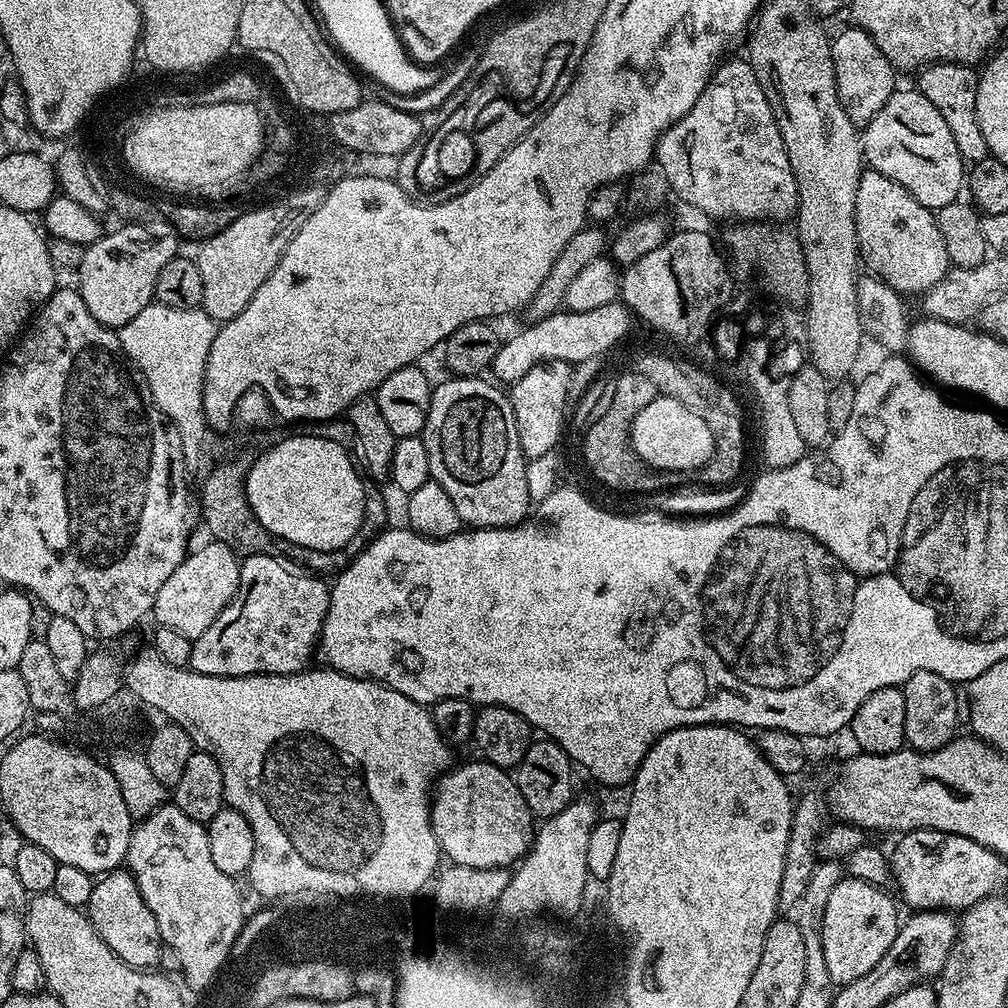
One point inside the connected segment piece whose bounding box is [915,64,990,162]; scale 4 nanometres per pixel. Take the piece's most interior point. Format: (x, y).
(952, 88)

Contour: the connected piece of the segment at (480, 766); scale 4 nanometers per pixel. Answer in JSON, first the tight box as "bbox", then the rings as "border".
{"bbox":[430,758,534,868],"border":[[[483,758],[475,759],[469,764],[457,763],[437,779],[430,800],[432,832],[451,863],[471,868],[515,865],[532,843],[534,817],[507,771]]]}

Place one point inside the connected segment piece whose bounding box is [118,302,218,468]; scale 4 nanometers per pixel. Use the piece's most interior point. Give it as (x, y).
(168, 347)

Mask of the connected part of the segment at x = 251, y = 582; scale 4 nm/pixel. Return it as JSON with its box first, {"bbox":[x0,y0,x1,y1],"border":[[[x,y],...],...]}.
{"bbox":[186,554,330,676],"border":[[[269,554],[266,556],[246,556],[243,557],[240,561],[240,577],[238,578],[238,590],[234,594],[234,598],[230,601],[225,608],[222,610],[222,614],[218,614],[218,618],[214,618],[214,622],[210,622],[210,630],[206,630],[206,634],[202,634],[197,638],[197,640],[191,641],[190,644],[190,651],[187,653],[186,660],[187,663],[190,665],[191,671],[194,672],[201,672],[202,674],[206,674],[207,676],[289,676],[291,672],[302,672],[305,671],[309,667],[310,661],[308,659],[311,658],[312,652],[314,656],[314,649],[317,647],[318,644],[318,637],[320,631],[322,630],[322,626],[324,625],[324,619],[326,618],[326,610],[328,609],[328,593],[330,591],[329,585],[326,583],[323,584],[321,577],[315,574],[305,574],[303,571],[300,570],[293,570],[291,572],[289,565],[285,563],[283,559],[277,558],[275,555]]]}

